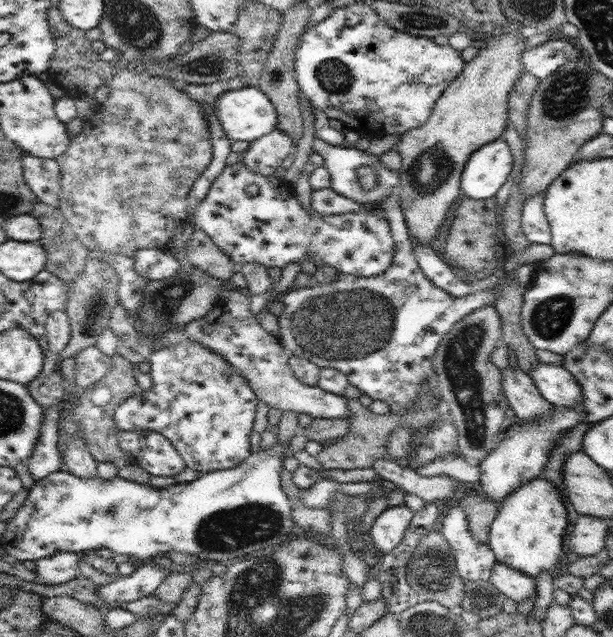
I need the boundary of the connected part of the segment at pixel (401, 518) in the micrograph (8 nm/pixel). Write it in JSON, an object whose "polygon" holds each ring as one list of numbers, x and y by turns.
{"polygon":[[406,505,388,506,375,520,368,532,375,547,387,556,403,540,413,512]]}

